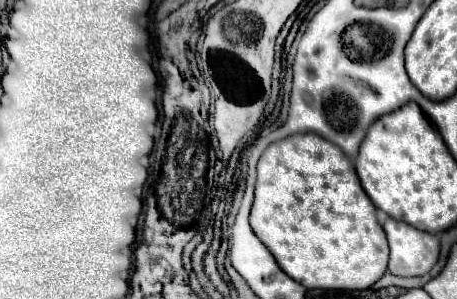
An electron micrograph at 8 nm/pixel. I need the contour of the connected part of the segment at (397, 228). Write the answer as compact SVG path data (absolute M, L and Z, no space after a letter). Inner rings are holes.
M387 219L383 229L389 239L389 273L399 277L427 275L439 259L441 243L437 235L419 231L403 221Z

